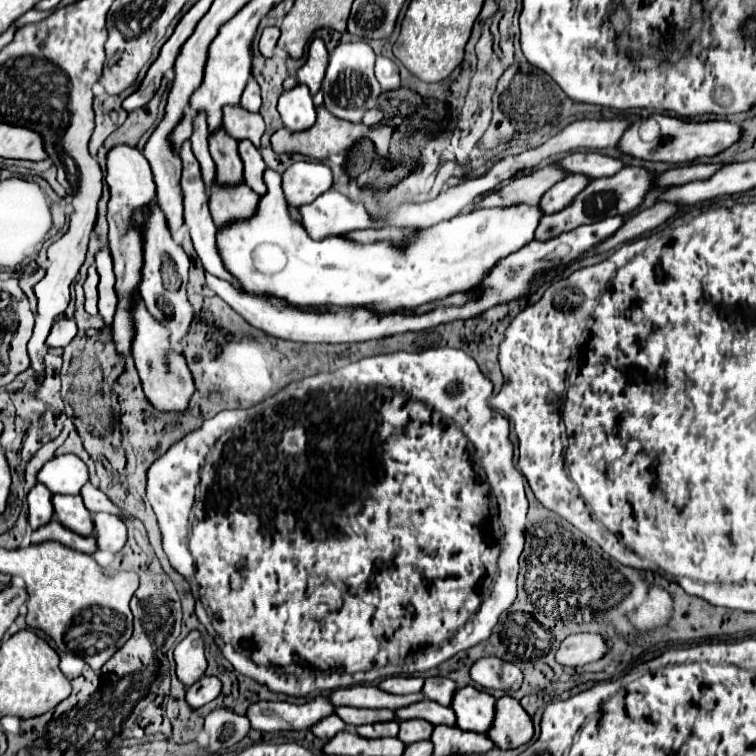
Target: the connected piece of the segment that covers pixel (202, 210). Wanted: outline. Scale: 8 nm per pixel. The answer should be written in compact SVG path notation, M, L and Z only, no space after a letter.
M185 140L185 146L181 146L181 162L183 162L183 174L181 174L181 188L183 188L183 204L185 204L185 224L189 226L189 232L191 232L191 238L193 238L193 244L195 244L195 252L199 256L199 260L203 262L205 270L209 270L213 276L217 278L225 278L233 284L237 284L237 280L225 270L223 262L221 262L221 256L219 256L219 250L217 250L217 244L215 244L215 234L217 234L217 226L209 214L209 208L207 208L207 188L203 184L203 178L201 178L201 168L199 168L199 162L197 158L193 156L191 152L191 142Z

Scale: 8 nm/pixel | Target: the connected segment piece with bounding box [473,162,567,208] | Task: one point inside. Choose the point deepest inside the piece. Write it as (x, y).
(528, 188)

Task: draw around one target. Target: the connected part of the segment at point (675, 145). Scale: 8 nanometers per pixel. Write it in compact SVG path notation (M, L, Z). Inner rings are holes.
M651 114L645 120L633 122L623 138L619 140L619 148L625 154L631 154L641 160L651 162L691 162L695 158L711 158L723 150L727 150L731 144L739 142L743 136L743 128L735 122L727 120L707 120L707 122L695 122L695 120L681 120L667 114Z

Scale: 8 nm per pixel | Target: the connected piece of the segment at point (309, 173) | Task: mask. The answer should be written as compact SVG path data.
M293 162L283 174L283 194L289 206L303 206L327 192L333 184L331 168L319 162Z

